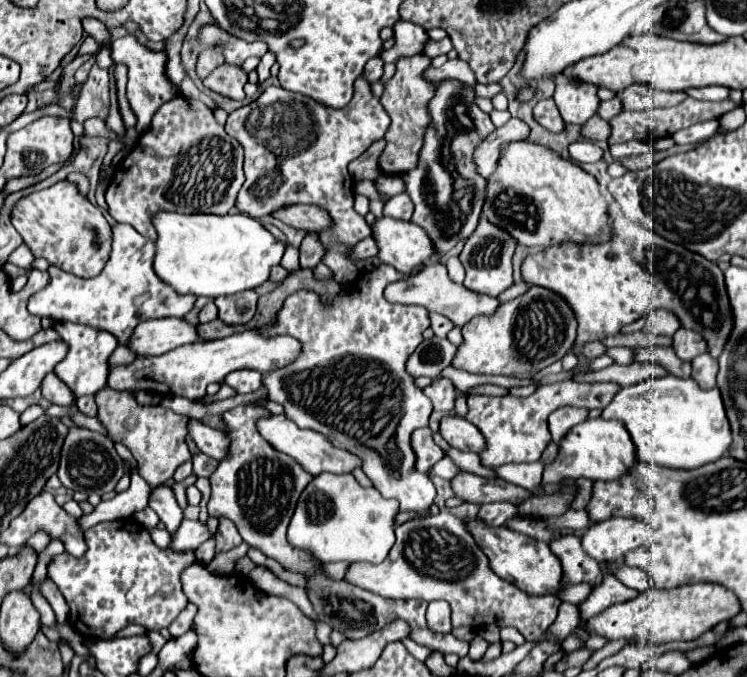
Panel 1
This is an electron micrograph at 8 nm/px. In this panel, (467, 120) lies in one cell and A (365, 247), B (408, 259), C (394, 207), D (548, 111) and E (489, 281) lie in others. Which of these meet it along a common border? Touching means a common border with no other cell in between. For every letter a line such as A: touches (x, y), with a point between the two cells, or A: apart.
A: apart
B: touches (426, 234)
C: touches (411, 203)
D: apart
E: touches (475, 227)

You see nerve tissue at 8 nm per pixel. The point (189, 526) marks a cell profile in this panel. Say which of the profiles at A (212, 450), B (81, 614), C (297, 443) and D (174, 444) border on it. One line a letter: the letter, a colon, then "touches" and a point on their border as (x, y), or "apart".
A: apart
B: touches (180, 550)
C: apart
D: apart

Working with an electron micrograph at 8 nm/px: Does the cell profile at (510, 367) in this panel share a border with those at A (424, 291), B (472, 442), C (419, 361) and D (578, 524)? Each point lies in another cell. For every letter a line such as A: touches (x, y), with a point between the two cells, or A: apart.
A: touches (481, 314)
B: apart
C: touches (454, 356)
D: apart

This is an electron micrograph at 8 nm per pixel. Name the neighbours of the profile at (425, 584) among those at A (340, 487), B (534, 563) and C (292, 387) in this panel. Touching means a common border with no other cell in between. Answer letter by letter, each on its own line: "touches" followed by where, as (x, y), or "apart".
A: touches (386, 555)
B: touches (497, 573)
C: touches (423, 518)

